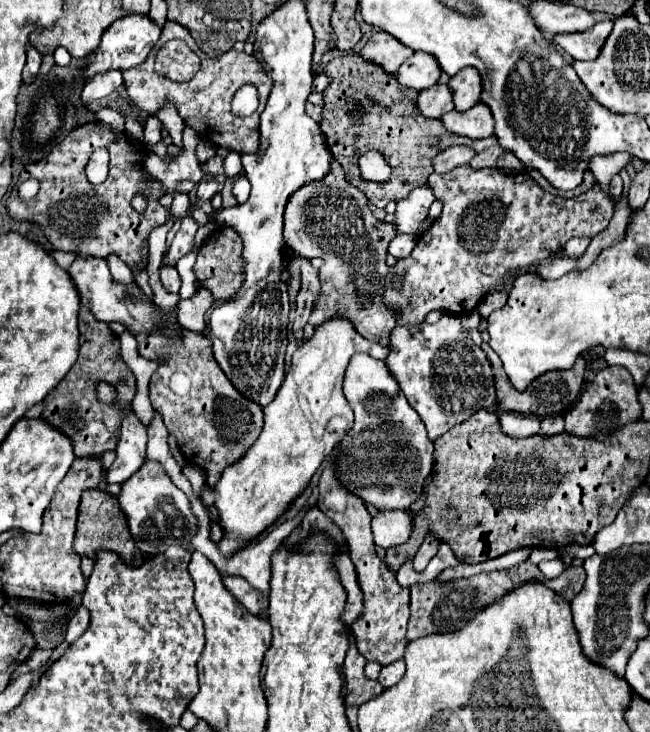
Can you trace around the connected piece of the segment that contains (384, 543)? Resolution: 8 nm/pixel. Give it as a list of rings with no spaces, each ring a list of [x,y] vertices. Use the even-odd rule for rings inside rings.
[[[388,511],[378,513],[372,519],[374,543],[388,549],[404,543],[410,535],[410,513],[408,511]]]

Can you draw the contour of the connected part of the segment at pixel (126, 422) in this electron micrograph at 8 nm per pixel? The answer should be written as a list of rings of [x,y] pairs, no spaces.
[[[132,407],[124,413],[122,435],[116,447],[116,461],[106,473],[108,483],[124,483],[130,479],[146,461],[146,427],[136,417]]]

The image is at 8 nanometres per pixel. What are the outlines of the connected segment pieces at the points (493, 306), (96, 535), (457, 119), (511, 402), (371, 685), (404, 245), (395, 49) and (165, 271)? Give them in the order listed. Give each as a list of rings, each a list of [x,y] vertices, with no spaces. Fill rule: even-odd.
[[[492,293],[492,295],[486,295],[486,297],[482,299],[482,303],[478,305],[478,313],[486,319],[492,311],[502,309],[502,307],[506,305],[506,299],[508,299],[506,293]]]
[[[88,489],[82,493],[82,501],[80,501],[80,509],[78,509],[78,529],[76,529],[76,541],[74,541],[74,549],[76,553],[84,553],[88,557],[92,557],[98,549],[112,549],[114,553],[118,553],[120,557],[124,557],[124,561],[128,561],[130,565],[140,565],[140,561],[144,559],[140,549],[136,547],[132,533],[128,529],[128,521],[126,515],[122,513],[120,505],[118,505],[118,497],[108,493],[106,489]]]
[[[482,101],[468,111],[450,111],[442,119],[444,127],[456,135],[466,135],[472,139],[482,139],[494,135],[494,117],[488,105]]]
[[[488,357],[492,371],[494,371],[494,381],[496,381],[496,401],[498,401],[498,409],[500,411],[510,411],[510,413],[520,413],[520,415],[528,415],[528,417],[538,417],[538,419],[546,419],[546,417],[564,417],[578,401],[582,383],[584,383],[584,371],[586,371],[586,361],[584,357],[578,357],[576,363],[566,369],[566,371],[548,371],[544,375],[540,375],[538,379],[534,379],[524,391],[518,391],[506,377],[502,363],[498,357]]]
[[[348,631],[348,633],[350,633],[350,649],[346,655],[346,697],[344,697],[344,703],[346,703],[346,707],[360,707],[362,703],[380,695],[384,691],[384,687],[378,681],[368,679],[364,675],[364,667],[368,661],[358,653],[356,637],[352,635],[352,631]]]
[[[400,233],[392,239],[390,243],[390,253],[396,257],[396,259],[402,259],[402,257],[408,257],[412,253],[416,245],[416,235],[408,235],[408,233]]]
[[[376,31],[360,53],[364,55],[364,59],[382,65],[388,73],[396,73],[400,65],[414,55],[410,47],[402,45],[396,37],[386,31]]]
[[[162,267],[162,285],[166,291],[172,291],[172,293],[178,293],[180,289],[180,275],[176,271],[176,267]]]

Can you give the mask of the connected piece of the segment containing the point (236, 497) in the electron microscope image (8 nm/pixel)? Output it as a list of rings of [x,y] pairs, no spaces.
[[[340,315],[318,325],[312,339],[296,349],[282,387],[274,401],[264,407],[264,429],[252,445],[252,451],[222,473],[214,491],[208,491],[204,485],[200,499],[206,505],[216,505],[220,511],[220,525],[224,527],[220,549],[224,555],[230,555],[256,539],[276,517],[280,517],[306,489],[320,463],[352,427],[354,413],[342,393],[342,381],[346,367],[356,353],[386,359],[388,347],[364,339],[354,329],[352,321]]]

